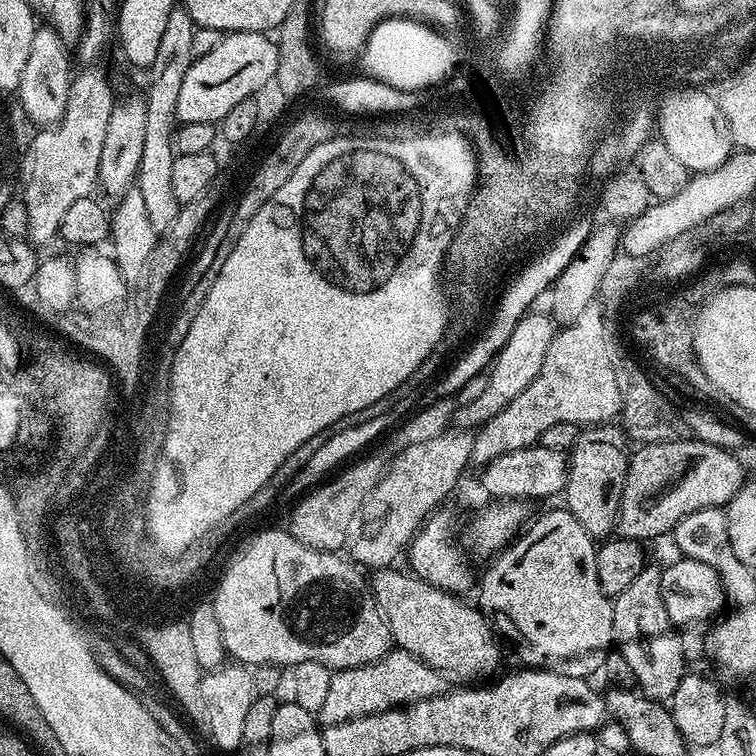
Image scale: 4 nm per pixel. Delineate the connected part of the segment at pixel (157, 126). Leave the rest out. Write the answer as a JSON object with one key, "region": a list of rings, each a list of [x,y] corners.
{"region":[[[174,4],[169,17],[166,18],[165,29],[162,30],[154,61],[151,62],[145,75],[147,76],[146,94],[144,93],[144,101],[147,106],[146,127],[136,187],[142,194],[150,222],[158,232],[168,228],[179,212],[179,204],[170,187],[171,167],[176,157],[172,146],[172,133],[176,129],[175,117],[179,87],[182,86],[182,79],[185,78],[186,70],[189,69],[194,59],[193,34],[195,29],[196,25],[190,18],[189,12],[179,4]]]}

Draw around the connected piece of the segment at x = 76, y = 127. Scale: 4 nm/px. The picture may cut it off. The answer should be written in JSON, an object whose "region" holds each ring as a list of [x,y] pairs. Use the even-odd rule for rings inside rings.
{"region":[[[84,66],[72,76],[66,114],[62,114],[58,123],[41,127],[28,148],[27,159],[32,160],[32,165],[28,168],[22,199],[28,215],[27,239],[36,246],[57,239],[66,209],[78,198],[92,196],[92,187],[97,187],[100,178],[102,141],[106,139],[106,126],[110,126],[110,114],[118,100],[112,97],[107,74],[92,67],[96,66]]]}

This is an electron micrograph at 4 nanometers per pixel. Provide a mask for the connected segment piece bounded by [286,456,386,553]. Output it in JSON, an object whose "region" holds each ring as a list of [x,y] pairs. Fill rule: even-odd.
{"region":[[[368,456],[365,460],[359,460],[349,463],[340,472],[345,471],[341,476],[333,475],[327,482],[312,488],[311,491],[295,501],[296,509],[293,510],[288,524],[286,523],[286,531],[294,538],[298,538],[298,542],[302,542],[314,550],[334,553],[339,553],[340,547],[344,543],[344,547],[349,543],[348,531],[351,530],[352,523],[354,523],[353,528],[357,523],[364,499],[367,498],[368,492],[369,496],[375,493],[376,483],[384,477],[386,471],[385,461],[380,461],[376,456]],[[356,515],[358,515],[357,520]]]}

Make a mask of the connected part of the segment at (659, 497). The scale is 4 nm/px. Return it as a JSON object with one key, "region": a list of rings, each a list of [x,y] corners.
{"region":[[[681,438],[670,442],[642,444],[628,458],[628,473],[618,510],[616,532],[627,540],[649,542],[659,536],[667,537],[686,514],[694,514],[703,508],[724,508],[738,494],[746,482],[746,471],[729,449],[719,448],[695,438]]]}

